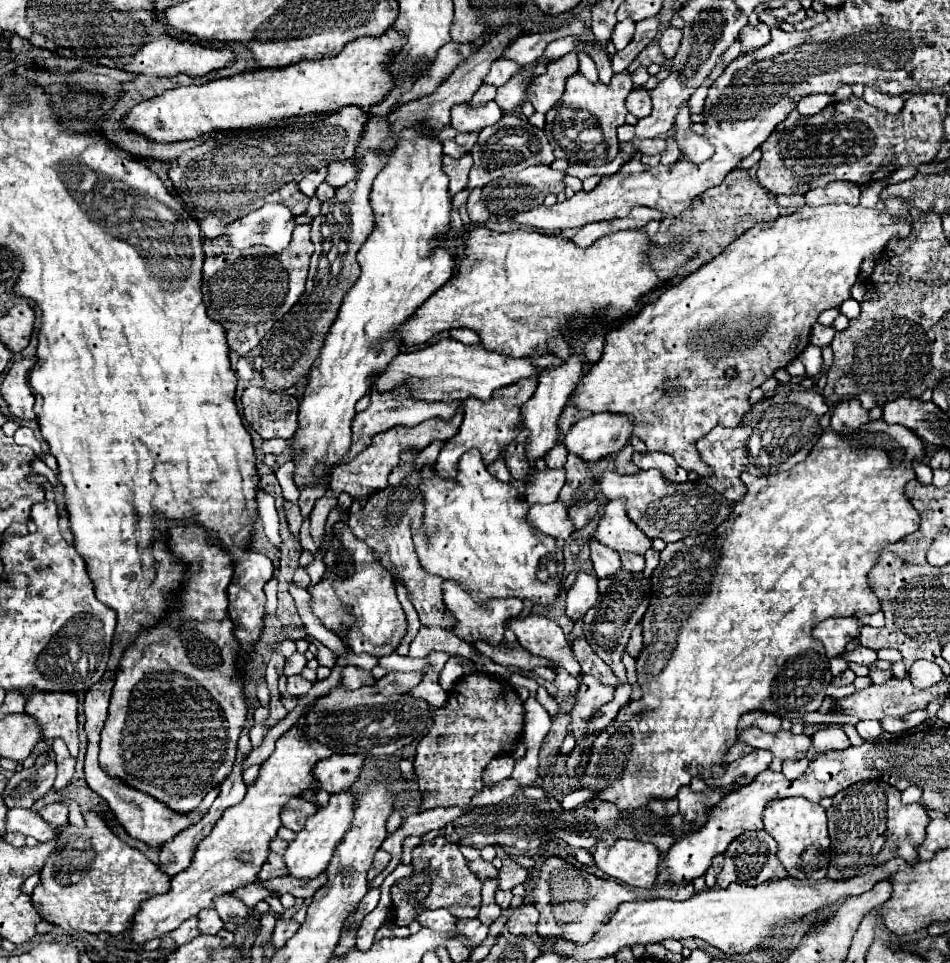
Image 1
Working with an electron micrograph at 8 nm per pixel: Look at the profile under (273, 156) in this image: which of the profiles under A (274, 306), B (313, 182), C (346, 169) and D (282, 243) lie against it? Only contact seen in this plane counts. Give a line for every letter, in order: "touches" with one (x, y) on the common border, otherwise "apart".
A: touches (212, 239)
B: touches (302, 178)
C: touches (337, 161)
D: touches (256, 209)

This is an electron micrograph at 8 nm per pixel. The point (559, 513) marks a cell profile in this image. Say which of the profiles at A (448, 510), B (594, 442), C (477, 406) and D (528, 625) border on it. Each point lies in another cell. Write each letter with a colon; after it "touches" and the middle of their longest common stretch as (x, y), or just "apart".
A: touches (536, 529)
B: apart
C: apart
D: apart

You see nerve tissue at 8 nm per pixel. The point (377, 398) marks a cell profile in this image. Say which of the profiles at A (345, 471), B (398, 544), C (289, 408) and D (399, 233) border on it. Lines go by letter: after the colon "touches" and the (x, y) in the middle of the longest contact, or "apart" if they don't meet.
A: touches (400, 426)
B: apart
C: apart
D: touches (351, 437)

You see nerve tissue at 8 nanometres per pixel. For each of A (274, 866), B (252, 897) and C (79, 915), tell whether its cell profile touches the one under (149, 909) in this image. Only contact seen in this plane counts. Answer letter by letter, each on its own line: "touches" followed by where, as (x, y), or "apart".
A: touches (262, 865)
B: touches (243, 886)
C: touches (146, 899)

